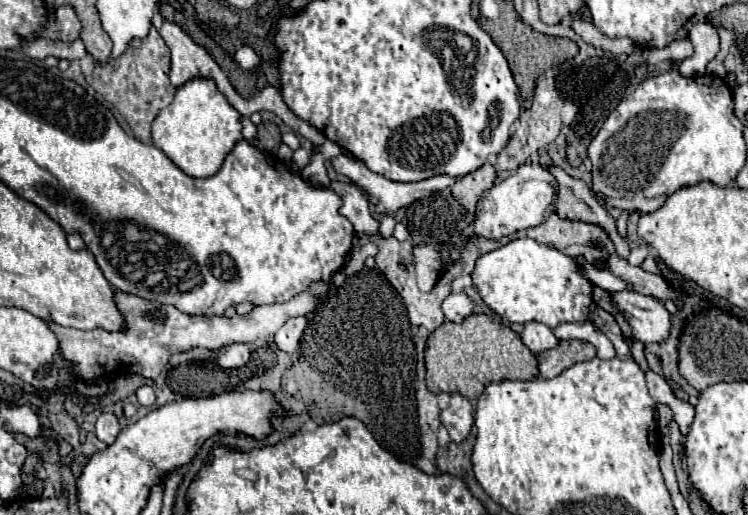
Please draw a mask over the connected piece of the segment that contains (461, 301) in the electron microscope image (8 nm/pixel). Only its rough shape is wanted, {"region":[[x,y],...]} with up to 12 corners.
{"region":[[450,294],[444,300],[446,320],[462,322],[474,314],[468,294]]}

